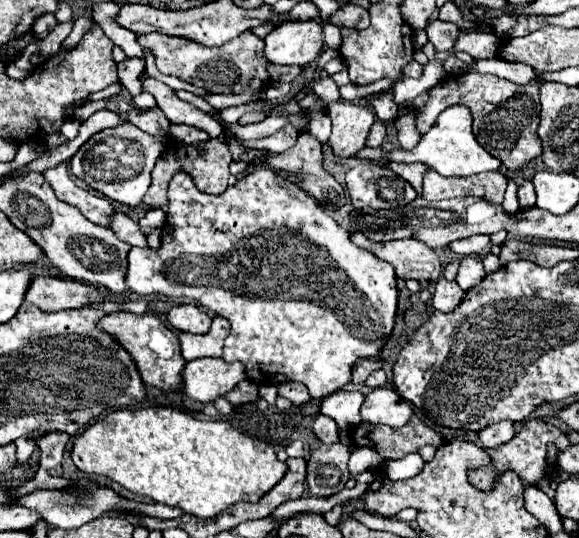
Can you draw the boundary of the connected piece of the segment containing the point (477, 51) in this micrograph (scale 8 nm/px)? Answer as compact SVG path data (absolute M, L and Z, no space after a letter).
M463 32L459 38L457 38L457 44L453 48L453 52L467 52L471 54L475 60L479 58L495 58L497 54L497 48L499 48L501 40L493 34L487 34L487 32Z

